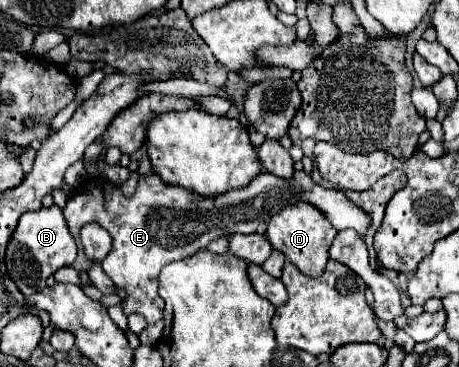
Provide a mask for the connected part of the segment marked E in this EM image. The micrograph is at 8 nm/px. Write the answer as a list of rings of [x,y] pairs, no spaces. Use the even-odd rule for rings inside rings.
[[[261,171],[247,187],[231,189],[215,197],[201,197],[199,193],[183,187],[165,185],[155,173],[141,175],[137,193],[129,199],[117,193],[115,185],[105,185],[101,179],[91,179],[79,193],[67,199],[63,215],[73,237],[79,237],[79,229],[93,221],[109,231],[113,247],[103,261],[103,269],[109,279],[129,295],[123,307],[125,315],[141,313],[151,325],[163,319],[165,303],[157,293],[157,281],[159,271],[167,263],[193,255],[209,241],[227,237],[229,233],[255,233],[257,227],[267,221],[267,217],[275,215],[279,207],[283,207],[283,203],[293,205],[299,201],[315,205],[337,231],[351,227],[363,235],[363,229],[367,229],[367,217],[363,217],[363,211],[351,203],[343,191],[323,189],[321,185],[313,183],[311,175],[305,171],[295,171],[291,181],[269,171]],[[277,189],[279,193],[285,191],[285,201],[277,199]]]

